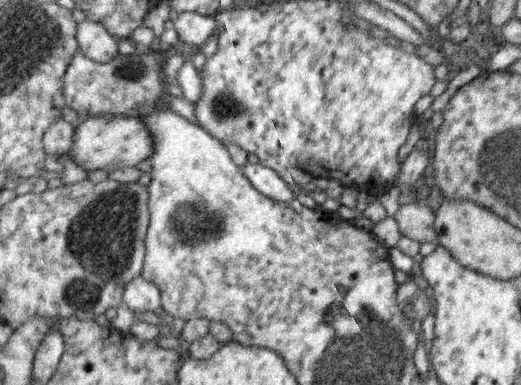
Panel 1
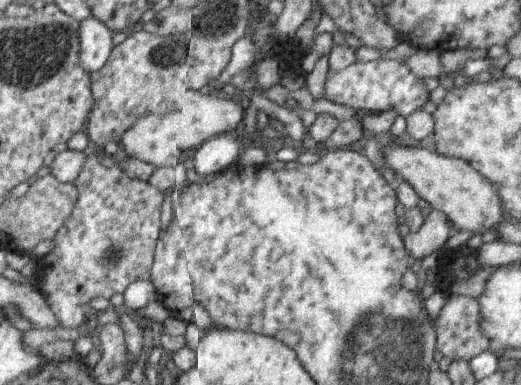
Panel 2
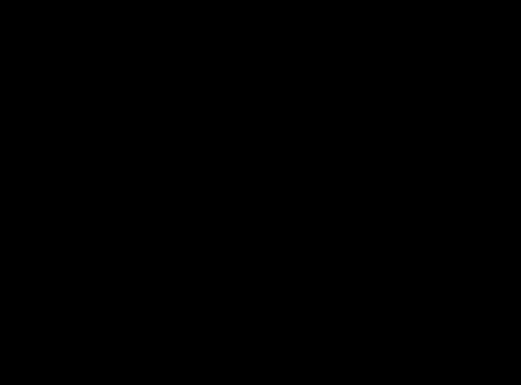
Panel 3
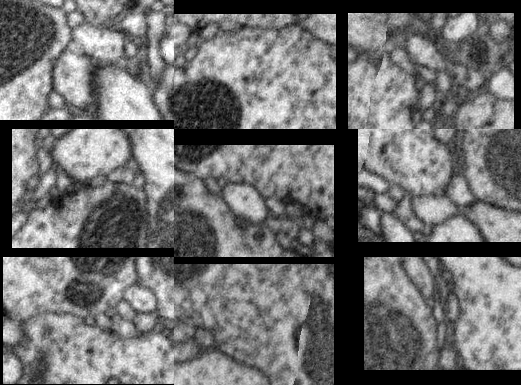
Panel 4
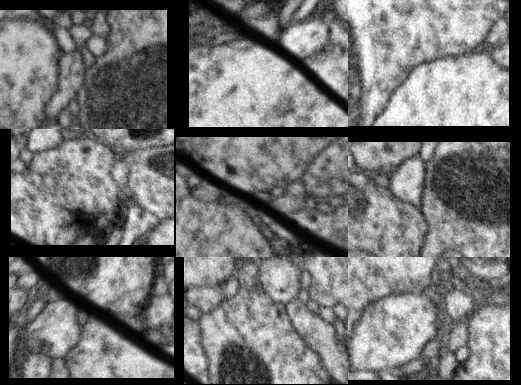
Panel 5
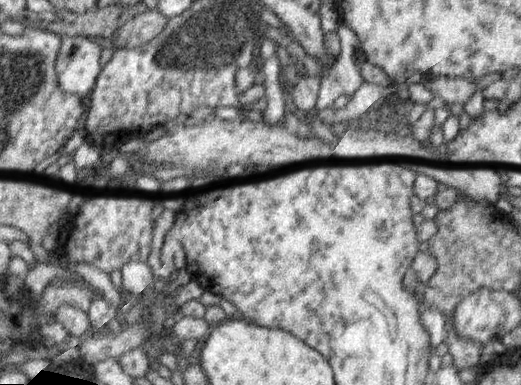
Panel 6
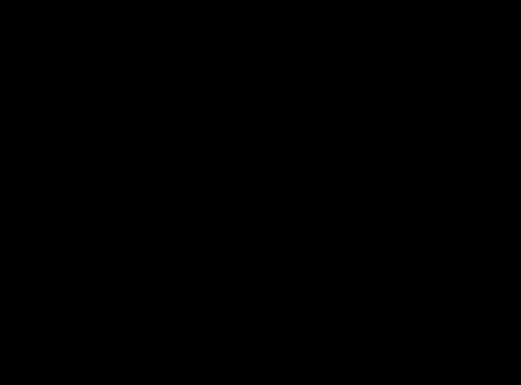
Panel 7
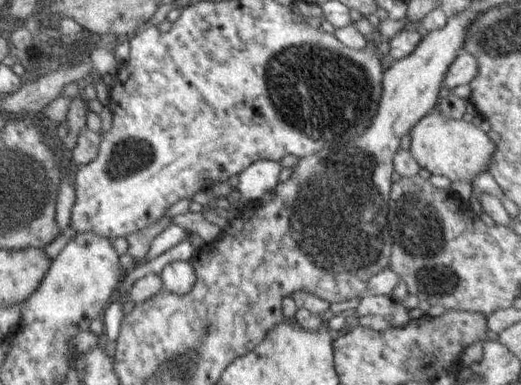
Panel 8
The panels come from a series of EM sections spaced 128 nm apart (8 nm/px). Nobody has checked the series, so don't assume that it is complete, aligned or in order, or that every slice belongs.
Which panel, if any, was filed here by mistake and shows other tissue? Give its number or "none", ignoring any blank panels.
none

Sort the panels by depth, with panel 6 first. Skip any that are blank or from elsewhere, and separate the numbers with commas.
6, 2, 5, 1, 4, 8

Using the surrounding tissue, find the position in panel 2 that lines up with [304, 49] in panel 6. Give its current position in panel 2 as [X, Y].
[315, 19]

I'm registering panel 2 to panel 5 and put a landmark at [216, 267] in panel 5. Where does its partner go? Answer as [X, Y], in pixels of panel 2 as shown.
[130, 155]

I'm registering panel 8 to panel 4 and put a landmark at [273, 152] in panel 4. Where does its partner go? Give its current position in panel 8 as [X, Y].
[232, 124]

